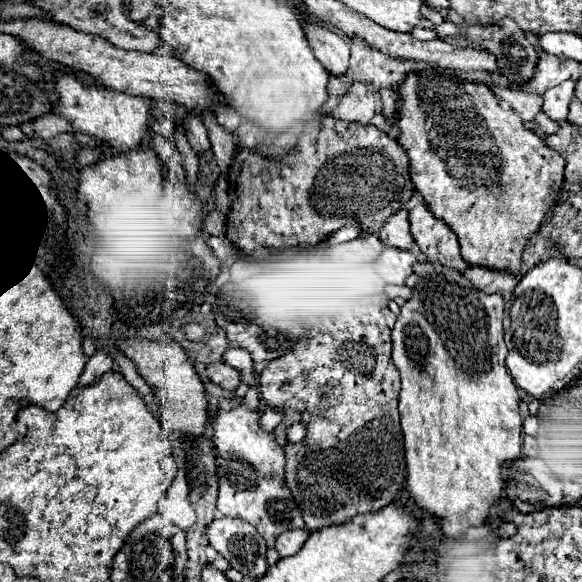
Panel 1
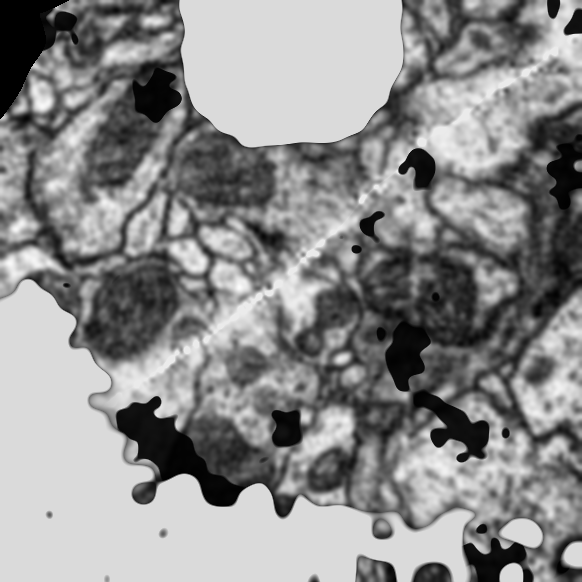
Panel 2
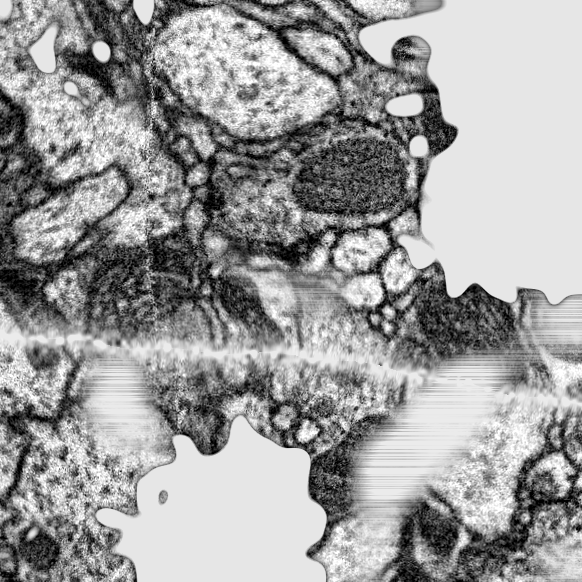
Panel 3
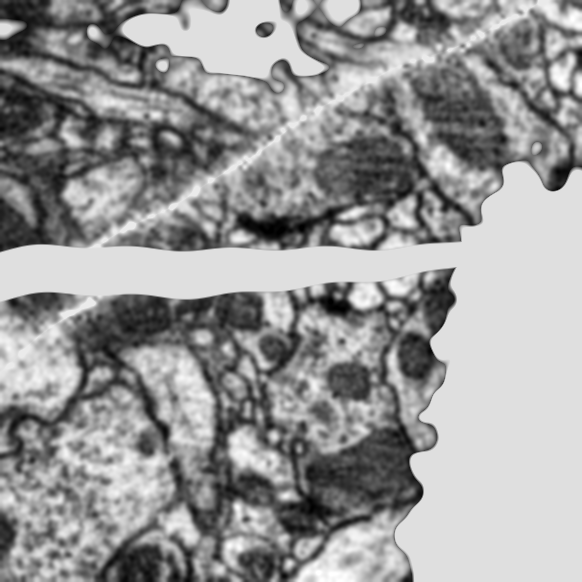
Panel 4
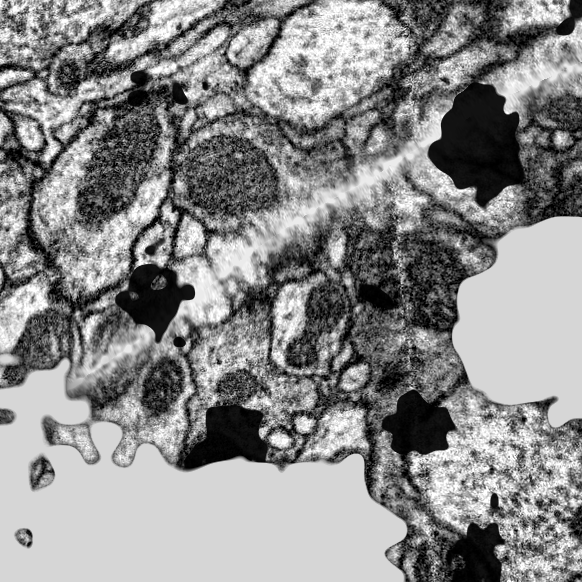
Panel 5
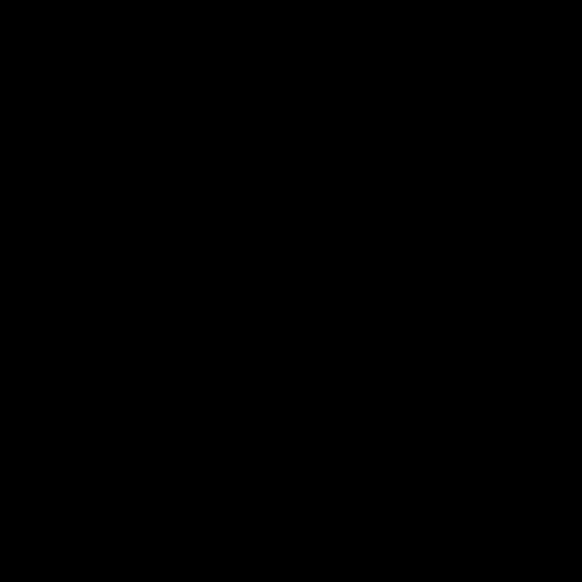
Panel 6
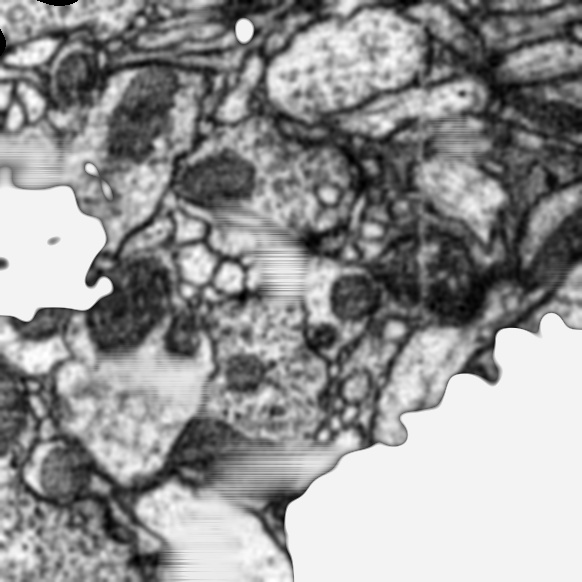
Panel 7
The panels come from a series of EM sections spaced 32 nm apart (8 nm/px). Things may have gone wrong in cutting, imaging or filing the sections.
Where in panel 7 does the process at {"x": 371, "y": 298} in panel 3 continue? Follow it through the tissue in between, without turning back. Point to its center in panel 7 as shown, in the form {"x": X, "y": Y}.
{"x": 228, "y": 279}

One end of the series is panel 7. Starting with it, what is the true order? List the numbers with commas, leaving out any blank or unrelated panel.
7, 4, 1, 2, 5, 3

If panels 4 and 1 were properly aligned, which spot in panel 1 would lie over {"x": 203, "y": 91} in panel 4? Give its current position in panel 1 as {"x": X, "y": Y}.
{"x": 230, "y": 69}

